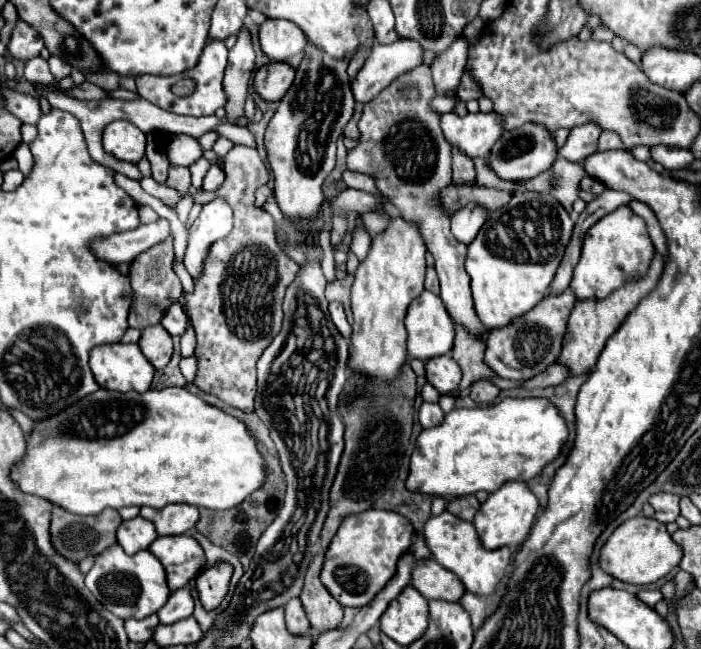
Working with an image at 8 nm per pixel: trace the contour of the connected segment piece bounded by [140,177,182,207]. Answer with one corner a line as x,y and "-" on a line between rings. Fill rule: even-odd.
144,177
140,184
148,194
160,199
167,206
174,207
182,198
181,193
176,189
169,188
165,184
158,184
152,177

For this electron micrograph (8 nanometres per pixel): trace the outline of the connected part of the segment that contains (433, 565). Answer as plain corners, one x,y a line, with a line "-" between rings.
433,558
419,560
411,574
411,584
427,598
437,600
453,600
457,602
465,594
465,586
453,572
441,568

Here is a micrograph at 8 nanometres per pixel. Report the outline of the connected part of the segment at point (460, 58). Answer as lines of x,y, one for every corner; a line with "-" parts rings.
459,36
453,40
453,44
445,52
435,56
431,70
433,70
435,88
439,94
459,86
461,76
463,76
463,68
465,68
467,48
469,48
469,42
465,40
465,36

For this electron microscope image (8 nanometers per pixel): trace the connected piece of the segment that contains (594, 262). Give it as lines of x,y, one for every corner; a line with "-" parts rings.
619,206
617,210
609,212
607,216
597,220
585,234
581,258
571,280
571,288
575,290
577,300
605,298
627,280
639,278
641,274
645,274
653,252
655,248
651,244
643,218
639,218
629,206

